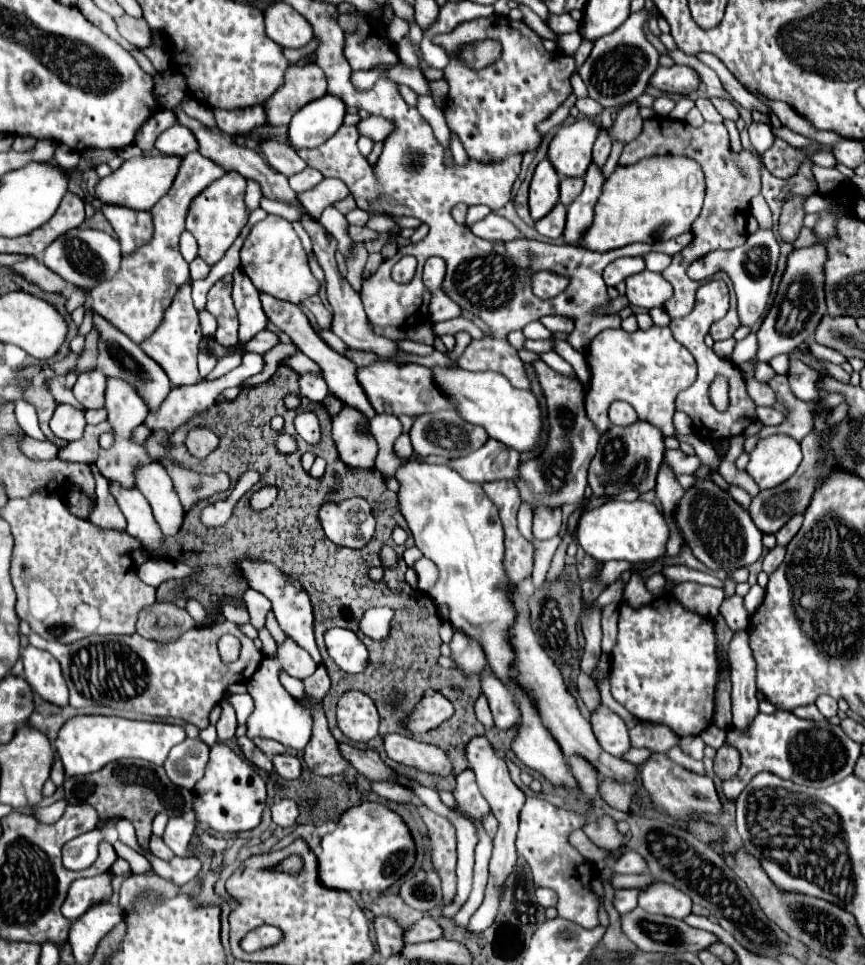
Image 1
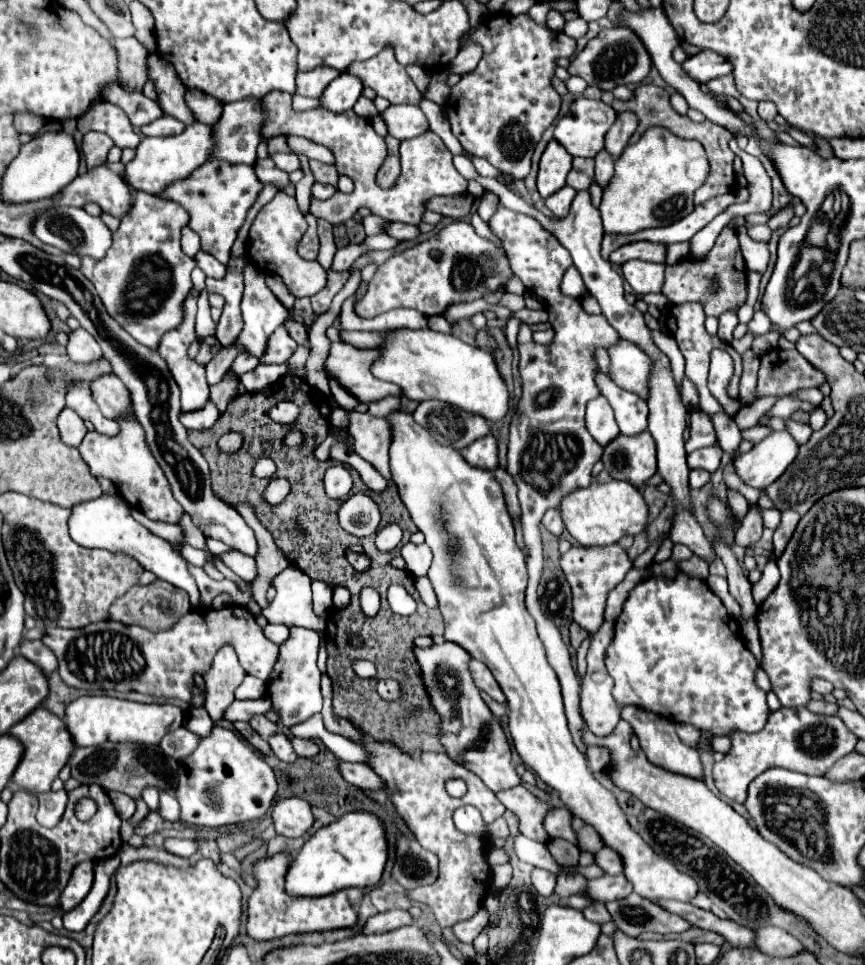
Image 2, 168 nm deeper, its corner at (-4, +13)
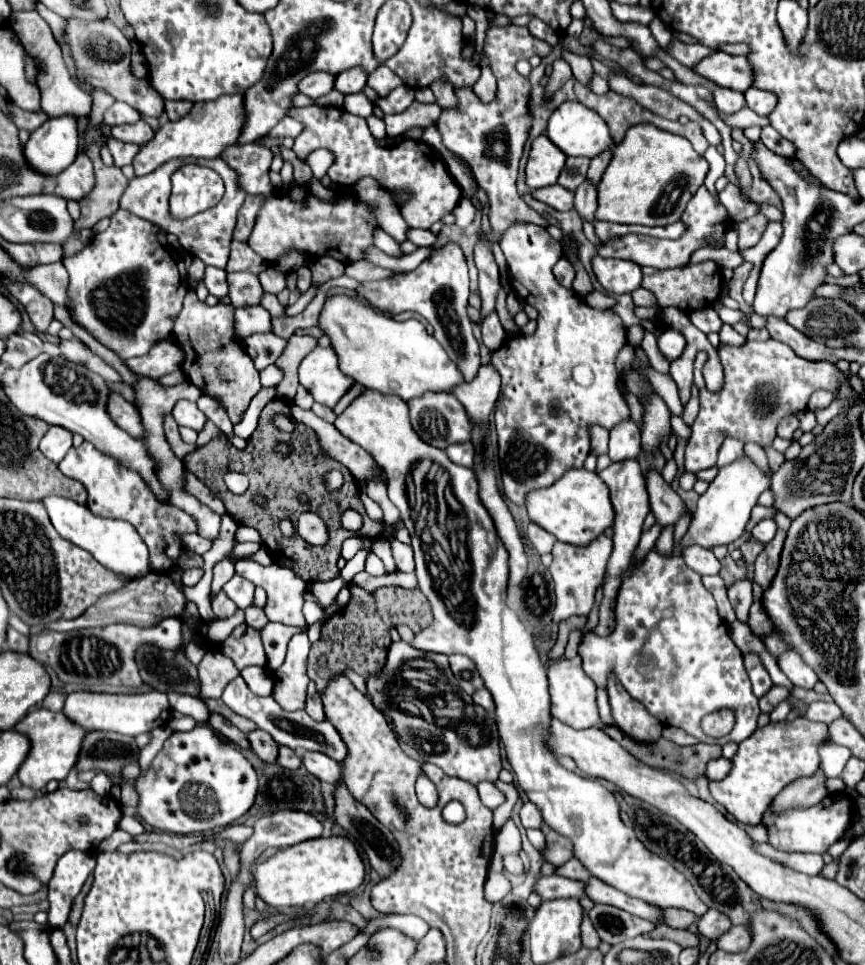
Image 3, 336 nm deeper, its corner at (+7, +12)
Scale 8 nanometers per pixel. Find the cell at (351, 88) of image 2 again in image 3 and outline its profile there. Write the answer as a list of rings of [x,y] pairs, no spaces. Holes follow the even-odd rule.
[[[353,67],[353,69],[347,69],[345,73],[339,73],[335,77],[335,91],[343,93],[343,95],[349,95],[349,93],[357,93],[365,87],[367,83],[367,73],[361,69],[361,67]]]

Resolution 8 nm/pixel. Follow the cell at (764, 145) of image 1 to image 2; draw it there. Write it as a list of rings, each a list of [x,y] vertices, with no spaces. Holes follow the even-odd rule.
[[[760,102],[760,104],[758,104],[758,116],[760,116],[762,120],[772,122],[776,114],[778,114],[778,112],[776,112],[776,106],[774,106],[772,102]]]

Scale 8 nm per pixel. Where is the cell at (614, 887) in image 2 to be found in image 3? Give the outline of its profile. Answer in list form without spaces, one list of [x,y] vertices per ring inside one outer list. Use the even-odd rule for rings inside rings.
[[[551,875],[551,877],[541,877],[535,885],[535,891],[543,899],[569,899],[569,897],[579,899],[585,895],[585,883]]]

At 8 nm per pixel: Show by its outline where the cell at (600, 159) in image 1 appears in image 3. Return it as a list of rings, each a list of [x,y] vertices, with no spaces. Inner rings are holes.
[[[589,179],[575,191],[575,211],[581,215],[581,219],[595,221],[593,213],[597,209],[597,187],[589,185]]]

